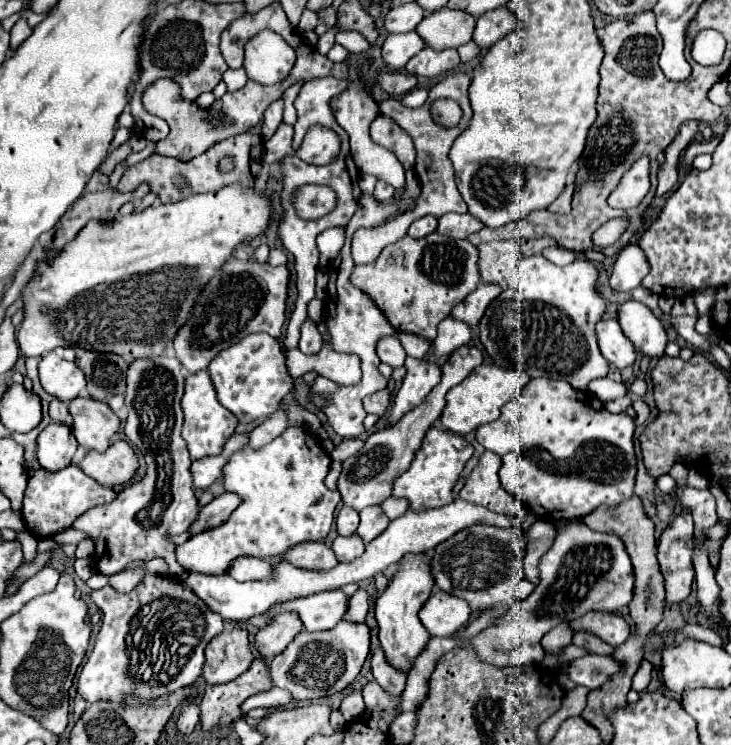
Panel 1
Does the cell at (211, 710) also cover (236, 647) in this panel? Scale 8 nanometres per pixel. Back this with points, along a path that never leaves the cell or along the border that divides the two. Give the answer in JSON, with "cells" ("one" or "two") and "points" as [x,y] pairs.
{"cells":"two","points":[[204,684],[220,685],[235,680],[250,668],[256,655]]}

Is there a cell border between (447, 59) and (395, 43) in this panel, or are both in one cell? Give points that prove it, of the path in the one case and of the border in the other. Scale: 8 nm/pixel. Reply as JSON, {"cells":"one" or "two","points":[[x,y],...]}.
{"cells":"two","points":[[404,70],[406,64],[414,56],[416,56],[416,54],[419,54],[425,47]]}

